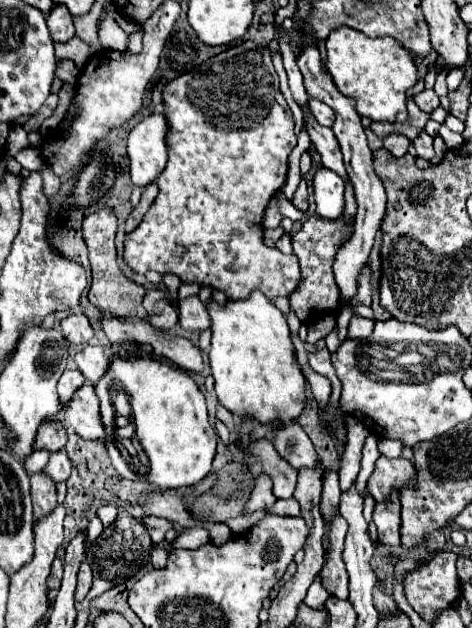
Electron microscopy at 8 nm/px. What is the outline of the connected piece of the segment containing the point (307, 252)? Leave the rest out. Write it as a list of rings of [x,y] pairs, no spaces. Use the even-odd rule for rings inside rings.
[[[313,216],[295,234],[293,252],[299,258],[301,282],[299,282],[297,290],[289,296],[289,304],[291,304],[291,310],[299,316],[299,320],[303,324],[309,324],[309,322],[321,318],[323,314],[327,314],[331,308],[335,308],[339,304],[341,294],[339,294],[339,288],[335,284],[331,266],[333,266],[335,252],[339,250],[339,244],[343,244],[351,236],[351,232],[353,230],[345,226],[343,218],[339,218],[339,220],[319,220],[319,216]]]

